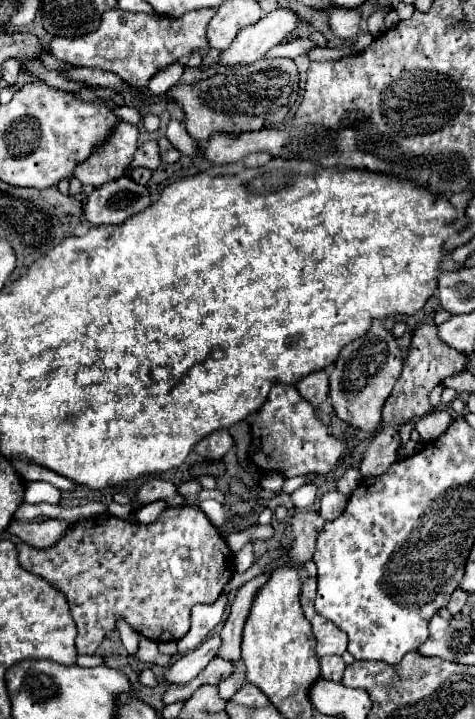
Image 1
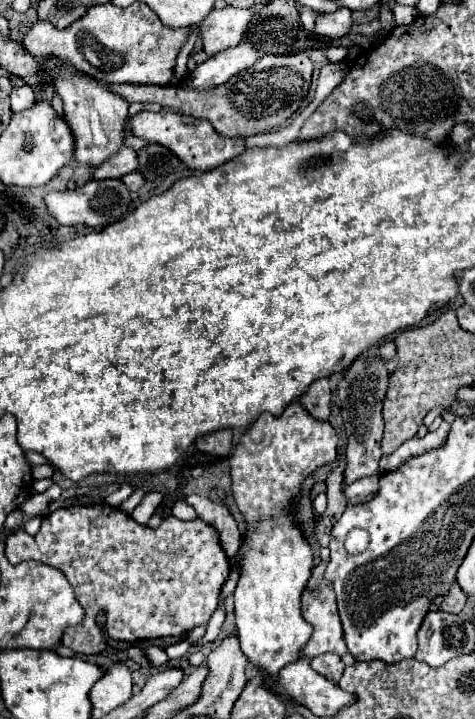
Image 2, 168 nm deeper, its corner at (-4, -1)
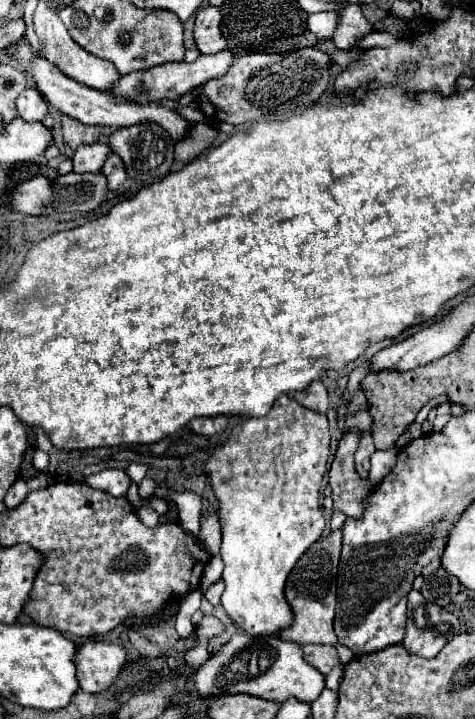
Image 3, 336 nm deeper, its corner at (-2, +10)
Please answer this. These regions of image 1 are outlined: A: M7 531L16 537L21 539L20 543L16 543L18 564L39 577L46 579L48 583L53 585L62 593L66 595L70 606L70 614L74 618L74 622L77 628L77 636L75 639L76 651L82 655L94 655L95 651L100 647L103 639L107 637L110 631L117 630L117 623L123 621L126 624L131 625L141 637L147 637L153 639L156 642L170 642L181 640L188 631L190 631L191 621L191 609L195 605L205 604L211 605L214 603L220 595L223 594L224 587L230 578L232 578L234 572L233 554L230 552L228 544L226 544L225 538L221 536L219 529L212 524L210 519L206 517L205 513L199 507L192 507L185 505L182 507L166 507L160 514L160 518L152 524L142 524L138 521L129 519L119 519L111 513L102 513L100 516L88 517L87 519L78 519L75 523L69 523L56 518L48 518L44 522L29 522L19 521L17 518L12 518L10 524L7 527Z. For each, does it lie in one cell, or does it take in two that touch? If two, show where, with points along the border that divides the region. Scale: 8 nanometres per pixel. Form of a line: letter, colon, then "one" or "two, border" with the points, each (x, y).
A: two, border (70, 523), (69, 527), (52, 544), (45, 548), (37, 548), (28, 542), (21, 542)

